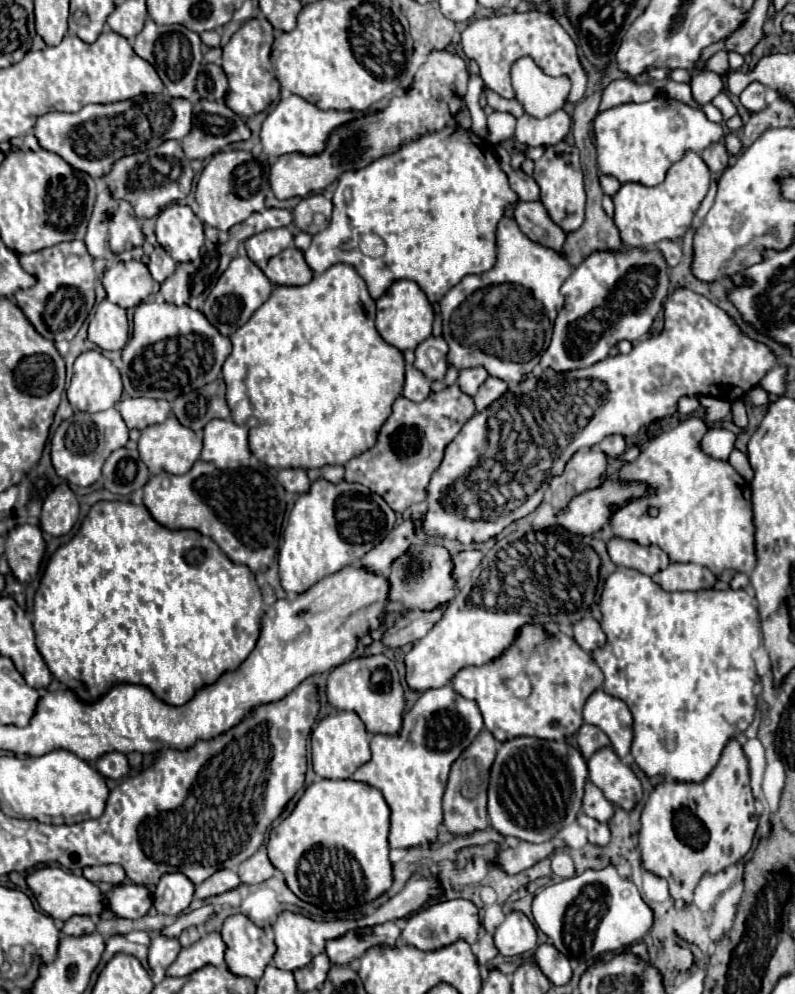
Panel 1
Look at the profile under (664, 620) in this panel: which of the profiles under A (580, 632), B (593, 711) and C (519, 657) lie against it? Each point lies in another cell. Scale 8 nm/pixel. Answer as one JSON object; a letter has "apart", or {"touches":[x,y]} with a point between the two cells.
{"A":{"touches":[605,636]},"B":{"touches":[629,710]},"C":{"touches":[598,666]}}

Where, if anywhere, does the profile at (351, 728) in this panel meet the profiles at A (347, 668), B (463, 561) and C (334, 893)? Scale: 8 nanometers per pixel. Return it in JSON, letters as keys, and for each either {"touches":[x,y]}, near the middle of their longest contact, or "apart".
{"A":{"touches":[359,718]},"B":"apart","C":{"touches":[333,778]}}

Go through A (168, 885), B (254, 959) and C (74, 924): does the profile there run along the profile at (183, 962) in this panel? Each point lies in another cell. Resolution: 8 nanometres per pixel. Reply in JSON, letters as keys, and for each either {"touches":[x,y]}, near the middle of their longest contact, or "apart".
{"A":"apart","B":{"touches":[224,950]},"C":"apart"}

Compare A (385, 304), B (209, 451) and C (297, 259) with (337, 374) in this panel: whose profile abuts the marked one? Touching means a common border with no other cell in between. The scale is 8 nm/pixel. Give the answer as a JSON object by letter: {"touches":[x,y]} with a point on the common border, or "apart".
{"A":{"touches":[380,334]},"B":{"touches":[247,435]},"C":{"touches":[294,285]}}

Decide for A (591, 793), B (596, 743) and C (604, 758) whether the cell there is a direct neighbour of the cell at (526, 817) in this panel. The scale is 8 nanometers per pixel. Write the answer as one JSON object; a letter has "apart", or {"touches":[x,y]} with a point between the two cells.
{"A":{"touches":[582,795]},"B":{"touches":[580,752]},"C":{"touches":[587,769]}}

